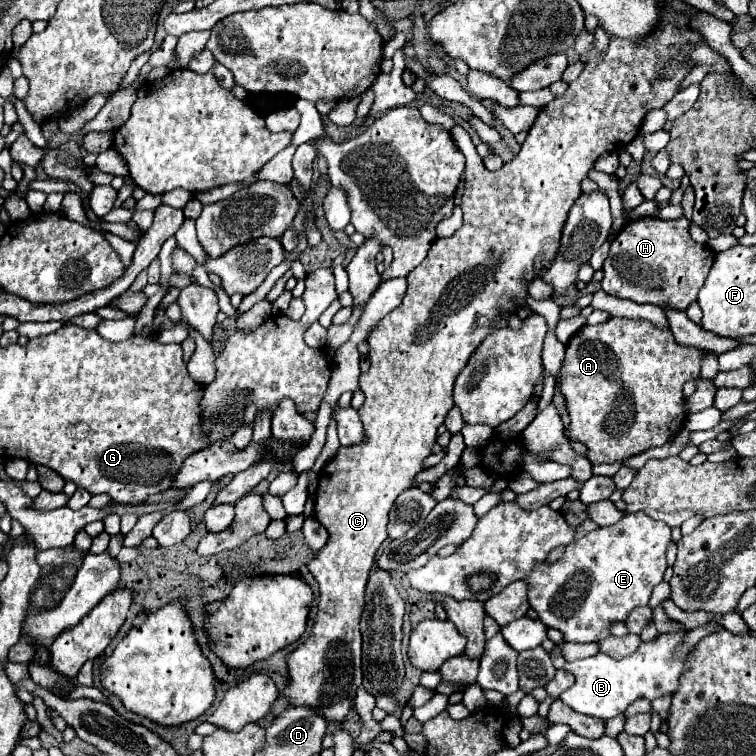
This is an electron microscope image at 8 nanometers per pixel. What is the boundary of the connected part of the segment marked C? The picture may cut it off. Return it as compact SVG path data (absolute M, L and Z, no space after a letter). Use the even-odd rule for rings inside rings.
M664 2L664 12L668 12L668 16L664 16L664 28L660 28L660 36L652 36L648 44L610 40L608 50L598 55L592 44L589 51L580 56L580 60L585 63L582 74L568 84L564 96L540 108L520 152L500 170L486 170L468 132L460 126L452 128L452 140L466 158L464 192L460 196L464 222L452 236L432 242L424 264L416 266L408 274L408 290L402 304L386 314L368 334L368 358L372 364L370 370L360 376L360 388L366 400L358 410L366 438L354 446L340 446L336 456L318 474L314 518L328 530L328 542L308 564L310 574L320 586L318 614L314 618L310 638L302 644L302 648L296 648L286 656L290 676L280 698L286 698L290 706L310 706L328 722L342 724L346 720L352 700L356 698L356 688L362 684L362 636L358 622L364 608L364 588L370 568L374 566L376 550L388 538L388 512L394 500L404 490L414 486L416 474L424 470L424 460L432 454L432 446L436 442L436 428L444 422L448 410L454 406L454 380L468 362L468 356L488 334L486 328L474 328L476 318L486 316L494 322L498 320L500 326L506 326L506 320L500 316L500 306L506 306L510 312L514 312L518 304L524 304L528 280L536 278L534 258L540 254L556 254L566 214L580 198L580 182L588 176L596 158L604 152L618 152L630 144L640 132L642 118L654 108L664 108L664 104L678 92L680 82L692 70L676 64L676 52L672 52L672 44L684 42L684 36L674 30L694 28L692 18L674 10L668 2Z

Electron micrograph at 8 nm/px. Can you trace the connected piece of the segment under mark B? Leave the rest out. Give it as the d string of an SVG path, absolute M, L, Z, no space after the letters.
M686 630L660 634L654 642L642 642L632 656L622 660L602 658L602 654L596 654L592 658L566 662L564 670L574 676L574 684L560 696L560 700L574 712L610 720L618 714L624 714L626 708L638 698L654 700L664 694L674 694L678 678L686 670L686 660L688 660L688 656L674 660L674 650L684 640L684 636Z

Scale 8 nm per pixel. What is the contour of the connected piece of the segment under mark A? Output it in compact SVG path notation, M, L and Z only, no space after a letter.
M610 318L596 326L584 326L568 344L560 370L560 392L568 404L570 424L566 436L586 446L590 464L624 462L626 458L666 444L686 422L682 386L700 376L700 360L708 350L676 344L670 328L660 328L648 320Z

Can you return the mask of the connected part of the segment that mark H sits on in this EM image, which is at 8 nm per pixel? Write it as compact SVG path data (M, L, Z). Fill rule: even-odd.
M646 216L642 220L626 222L622 232L610 242L608 258L602 266L602 290L632 302L668 304L676 310L686 310L696 300L698 290L714 264L714 250L698 244L688 234L688 220L660 220Z

